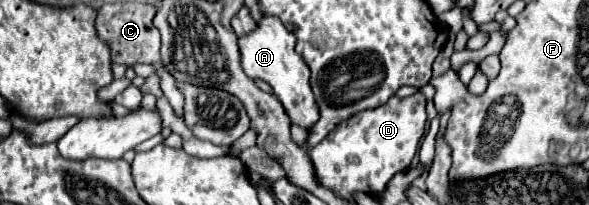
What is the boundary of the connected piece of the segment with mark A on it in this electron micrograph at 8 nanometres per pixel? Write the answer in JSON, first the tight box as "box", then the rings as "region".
{"box":[239,16,319,130],"region":[[[263,16],[255,32],[239,38],[239,50],[241,50],[243,72],[249,78],[265,80],[273,88],[273,94],[283,104],[287,116],[291,118],[291,124],[297,124],[307,130],[313,128],[319,120],[319,106],[313,98],[313,90],[309,84],[309,66],[295,52],[295,38],[281,24],[281,20],[273,16]]]}

